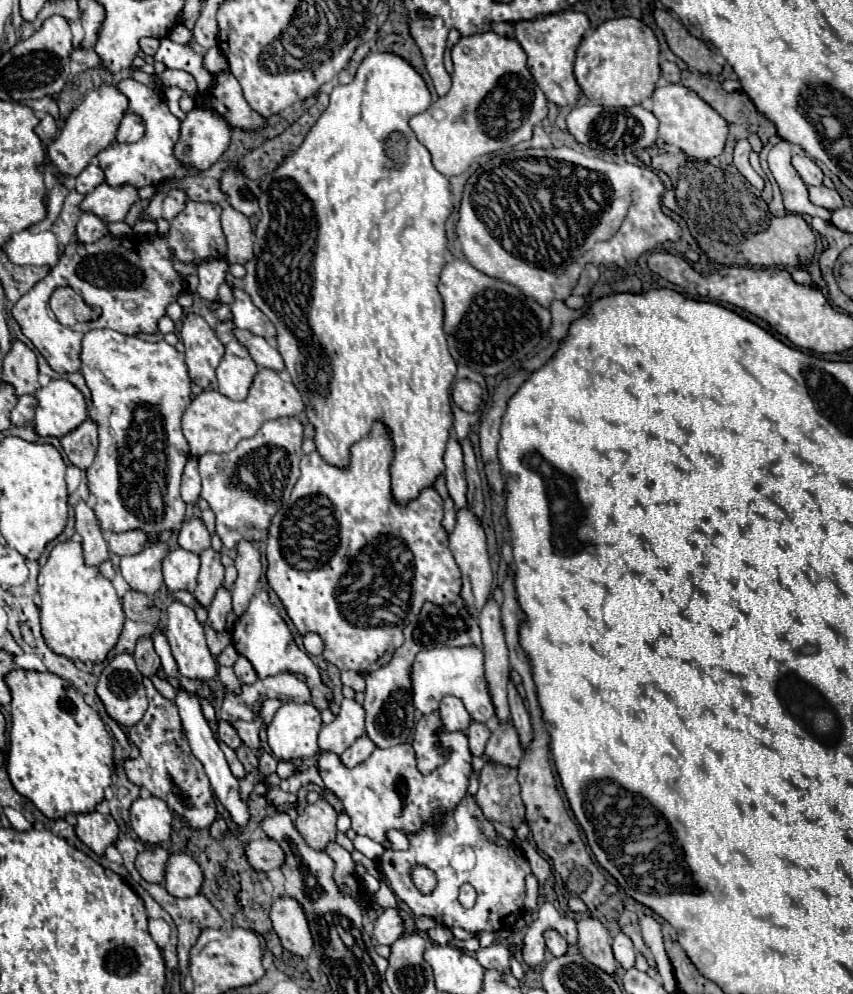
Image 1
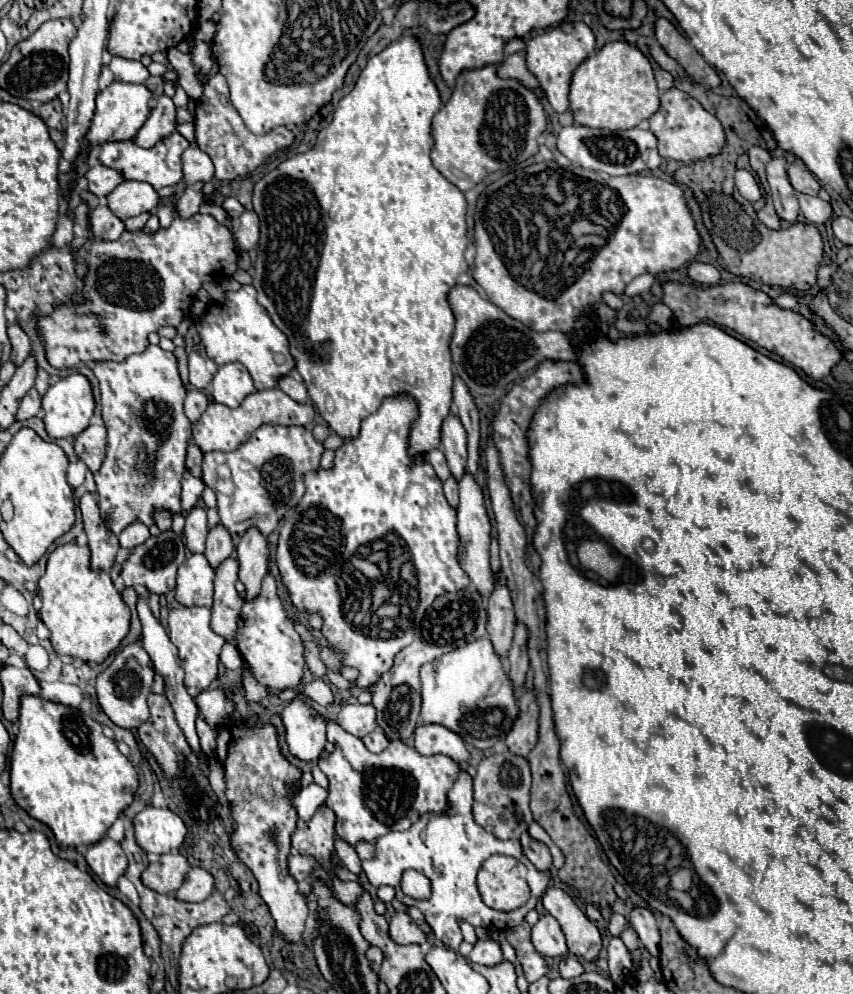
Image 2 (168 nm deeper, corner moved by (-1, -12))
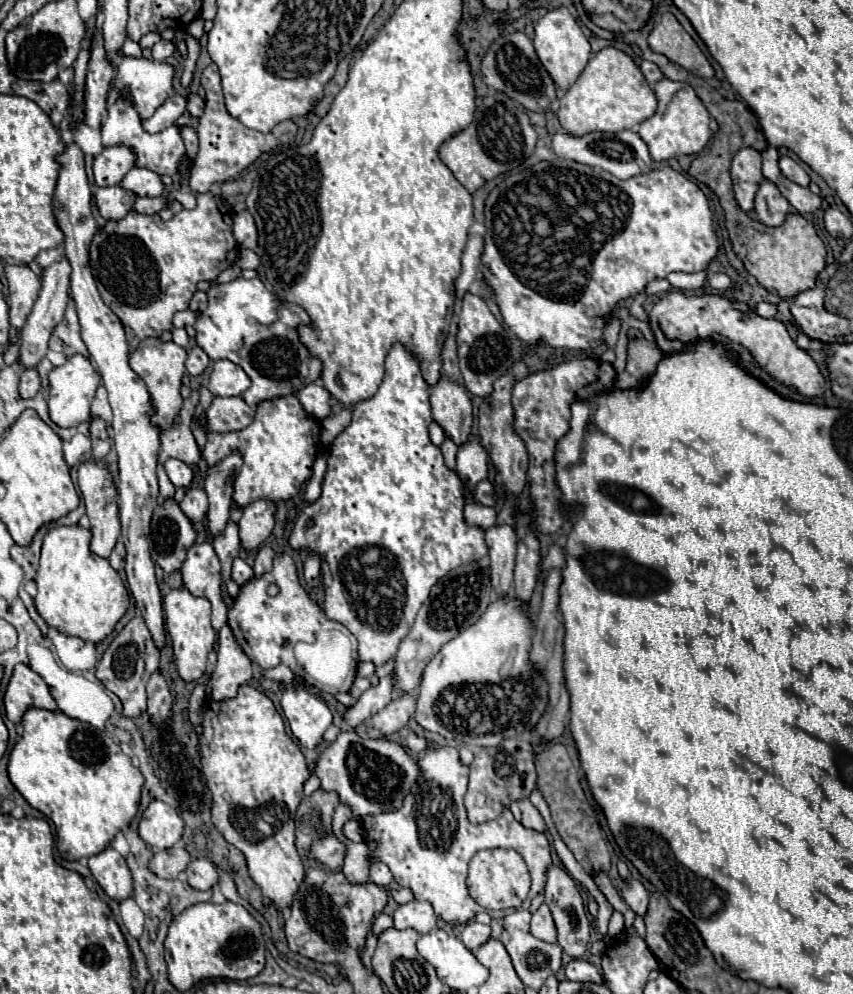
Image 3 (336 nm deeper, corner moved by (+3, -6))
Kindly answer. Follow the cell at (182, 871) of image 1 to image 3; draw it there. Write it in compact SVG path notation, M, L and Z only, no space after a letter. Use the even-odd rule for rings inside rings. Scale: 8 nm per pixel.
M195 858L189 862L187 870L187 884L195 890L211 890L217 884L217 870L207 858Z

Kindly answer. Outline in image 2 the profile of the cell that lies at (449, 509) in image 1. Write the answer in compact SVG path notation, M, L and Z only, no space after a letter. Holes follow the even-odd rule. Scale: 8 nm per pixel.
M449 476L445 482L443 482L443 490L445 490L445 498L449 500L451 506L457 506L459 504L459 496L457 496L457 480L453 476Z

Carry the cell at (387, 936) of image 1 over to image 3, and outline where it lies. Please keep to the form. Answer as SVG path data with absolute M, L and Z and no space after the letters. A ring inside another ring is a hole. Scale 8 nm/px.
M413 900L413 902L403 904L395 910L393 922L395 922L397 930L413 928L419 934L427 934L435 926L437 916L433 912L433 906L429 906L429 902Z

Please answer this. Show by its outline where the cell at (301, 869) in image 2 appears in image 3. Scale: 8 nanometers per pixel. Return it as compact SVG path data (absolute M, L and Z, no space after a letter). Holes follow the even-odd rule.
M329 834L321 840L317 840L309 848L309 858L321 862L331 872L341 872L343 858L345 858L345 846L341 846L341 842L337 842L337 838L333 838L333 834Z

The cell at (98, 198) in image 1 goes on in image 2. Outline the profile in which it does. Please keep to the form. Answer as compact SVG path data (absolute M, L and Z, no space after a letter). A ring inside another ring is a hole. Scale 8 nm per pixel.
M127 180L107 196L107 202L121 220L127 220L129 216L153 210L159 204L159 194L151 184Z

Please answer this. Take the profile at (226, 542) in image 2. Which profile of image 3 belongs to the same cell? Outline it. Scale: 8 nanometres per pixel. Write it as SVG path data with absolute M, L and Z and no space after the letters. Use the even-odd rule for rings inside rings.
M237 454L225 458L215 468L209 468L205 480L205 492L209 496L209 514L207 528L213 536L219 536L227 522L231 510L231 478L239 470L241 458Z

